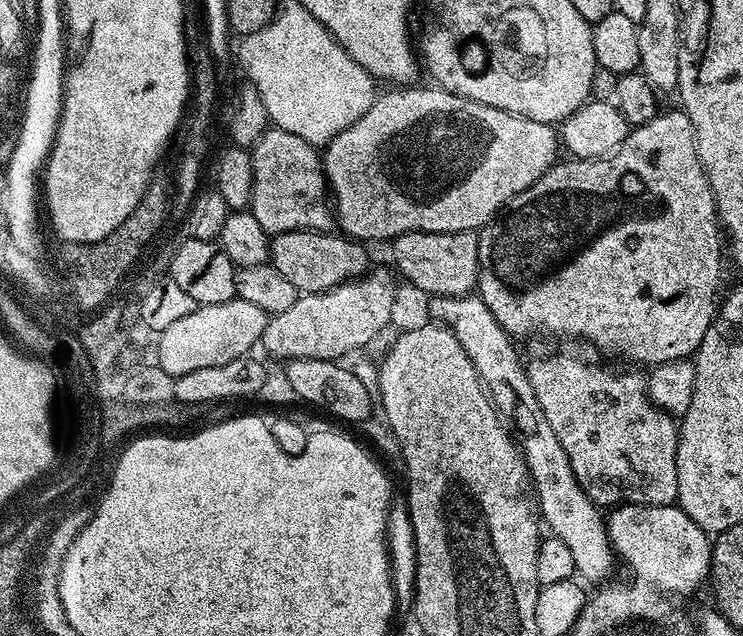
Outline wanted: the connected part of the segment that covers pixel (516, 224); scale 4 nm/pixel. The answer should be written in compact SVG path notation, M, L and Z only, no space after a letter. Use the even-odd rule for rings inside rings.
M661 111L650 122L635 125L622 142L620 151L613 152L603 160L561 159L546 174L542 174L538 182L508 201L499 215L479 229L478 295L486 302L490 314L494 314L494 318L498 318L500 325L508 331L509 336L536 336L539 332L545 332L548 336L581 336L582 339L589 340L598 351L605 352L608 356L633 360L636 363L633 365L636 366L655 366L671 360L687 360L700 349L702 338L706 338L706 330L712 325L718 311L726 252L722 247L722 228L718 223L712 188L708 185L708 176L698 158L692 123L684 111L675 111Z

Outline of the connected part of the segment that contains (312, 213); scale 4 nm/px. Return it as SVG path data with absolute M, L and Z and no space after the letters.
M270 126L250 151L254 170L250 210L254 218L258 218L262 230L269 234L292 232L296 228L326 232L333 227L328 180L324 176L324 161L317 145L298 138L298 134Z

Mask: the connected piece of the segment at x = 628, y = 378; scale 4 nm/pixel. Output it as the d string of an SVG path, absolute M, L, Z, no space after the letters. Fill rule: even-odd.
M560 348L557 352L548 352L541 360L528 360L526 367L528 369L528 377L530 378L530 386L534 386L534 394L538 394L538 402L542 406L542 411L546 413L546 419L550 422L550 426L554 429L554 434L558 437L558 442L562 442L562 450L566 450L566 458L570 458L570 470L574 470L574 478L578 478L578 482L582 486L582 490L589 498L594 501L597 506L619 506L621 504L657 504L658 506L666 506L667 504L676 504L678 501L678 466L676 465L676 455L678 454L678 442L680 441L680 433L678 424L673 417L667 412L663 412L658 406L654 406L654 402L648 396L648 381L643 371L632 370L636 372L615 372L612 368L607 368L604 364L599 364L596 360L584 360L584 356L576 348Z

